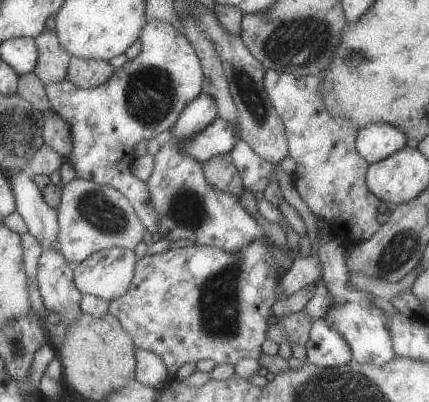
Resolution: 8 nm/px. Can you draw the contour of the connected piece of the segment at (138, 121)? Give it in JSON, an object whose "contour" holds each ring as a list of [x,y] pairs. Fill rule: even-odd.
{"contour":[[[149,20],[141,33],[141,53],[128,60],[103,85],[93,88],[76,87],[71,81],[44,85],[51,110],[71,129],[71,158],[77,178],[113,187],[123,193],[144,227],[157,233],[157,211],[145,182],[131,171],[135,145],[141,141],[161,139],[167,134],[185,107],[202,93],[201,61],[187,40],[171,23]]]}

